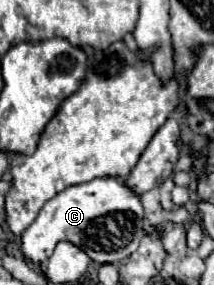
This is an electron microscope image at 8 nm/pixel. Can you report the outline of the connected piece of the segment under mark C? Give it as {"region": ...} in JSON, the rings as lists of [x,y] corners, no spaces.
{"region":[[[115,177],[93,179],[67,187],[49,199],[37,219],[21,235],[21,253],[33,263],[45,263],[61,239],[81,247],[95,263],[119,263],[137,251],[143,231],[143,207],[135,193]]]}

